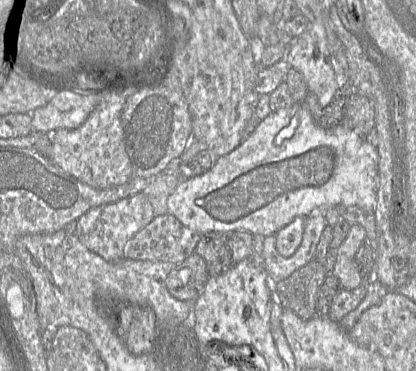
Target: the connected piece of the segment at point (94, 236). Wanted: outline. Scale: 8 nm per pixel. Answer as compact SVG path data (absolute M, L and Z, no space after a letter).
M144 192L136 193L117 202L91 208L75 221L75 234L92 252L107 261L124 258L124 248L133 236L155 217L154 209Z

